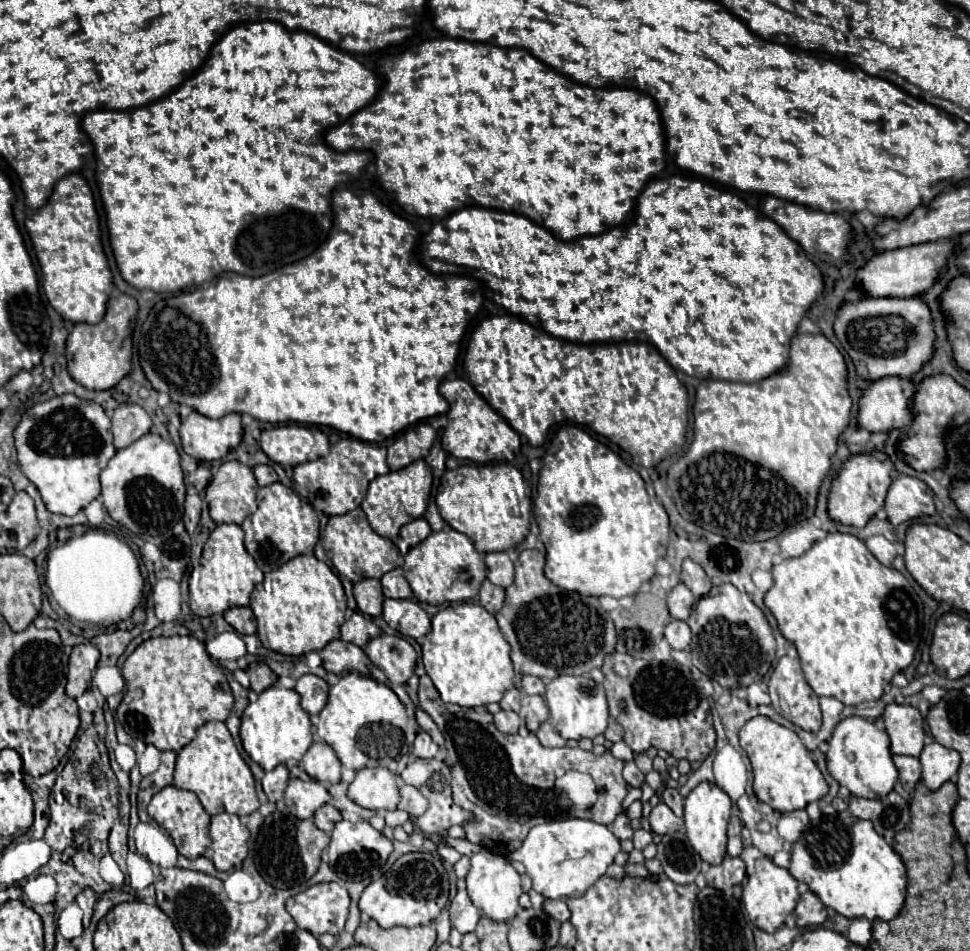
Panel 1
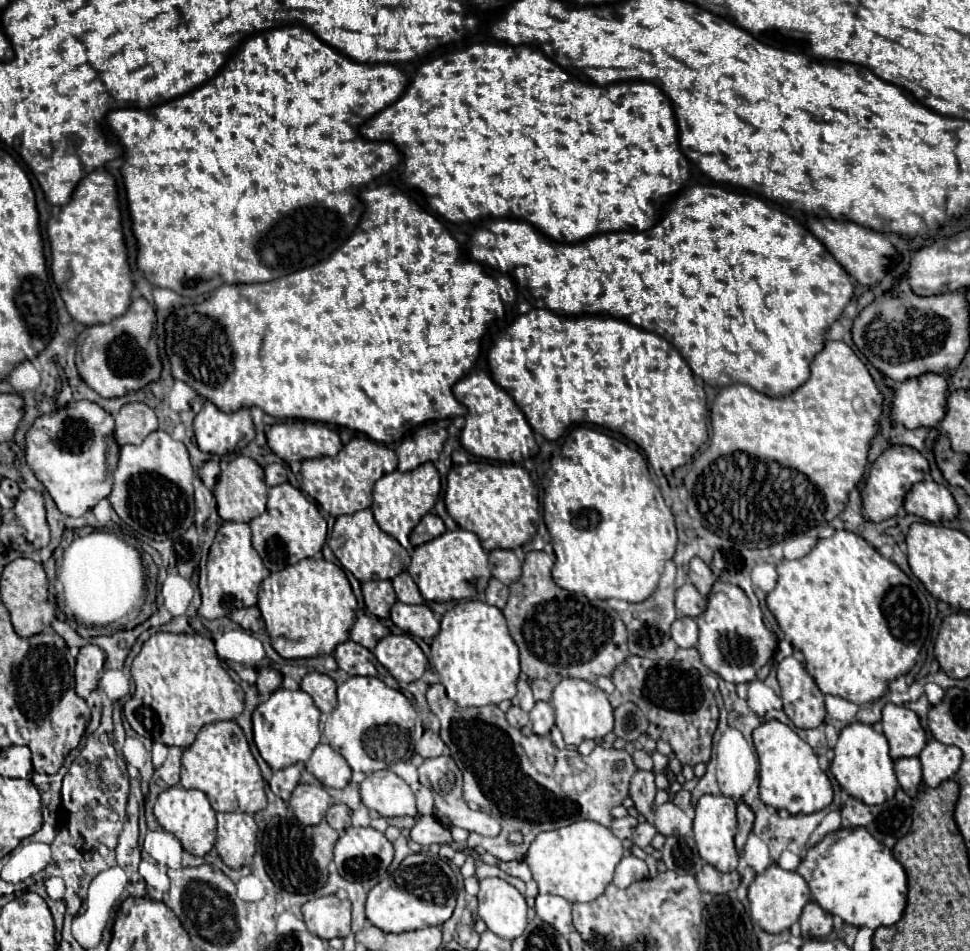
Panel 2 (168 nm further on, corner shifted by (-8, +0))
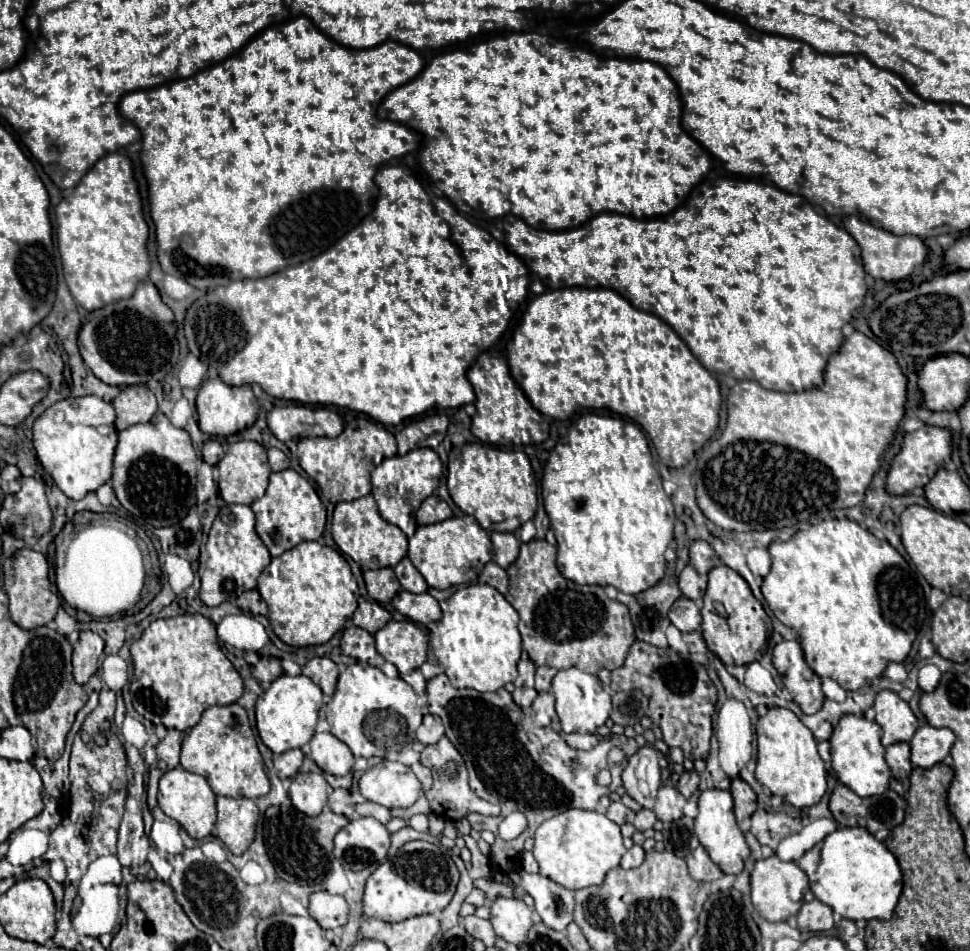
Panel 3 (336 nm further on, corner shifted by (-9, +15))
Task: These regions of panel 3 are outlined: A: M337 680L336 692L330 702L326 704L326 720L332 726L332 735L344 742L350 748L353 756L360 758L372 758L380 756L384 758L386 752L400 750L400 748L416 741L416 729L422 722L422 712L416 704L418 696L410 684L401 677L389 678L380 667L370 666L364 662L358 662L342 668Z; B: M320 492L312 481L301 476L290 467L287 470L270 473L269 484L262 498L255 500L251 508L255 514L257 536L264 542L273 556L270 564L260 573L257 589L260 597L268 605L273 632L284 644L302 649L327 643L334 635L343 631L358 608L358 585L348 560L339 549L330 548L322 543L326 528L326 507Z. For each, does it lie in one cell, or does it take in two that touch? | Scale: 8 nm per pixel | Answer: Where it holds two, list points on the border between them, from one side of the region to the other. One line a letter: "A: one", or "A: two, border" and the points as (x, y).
A: one
B: two, border (321, 542), (318, 540), (300, 541), (290, 549), (273, 557)

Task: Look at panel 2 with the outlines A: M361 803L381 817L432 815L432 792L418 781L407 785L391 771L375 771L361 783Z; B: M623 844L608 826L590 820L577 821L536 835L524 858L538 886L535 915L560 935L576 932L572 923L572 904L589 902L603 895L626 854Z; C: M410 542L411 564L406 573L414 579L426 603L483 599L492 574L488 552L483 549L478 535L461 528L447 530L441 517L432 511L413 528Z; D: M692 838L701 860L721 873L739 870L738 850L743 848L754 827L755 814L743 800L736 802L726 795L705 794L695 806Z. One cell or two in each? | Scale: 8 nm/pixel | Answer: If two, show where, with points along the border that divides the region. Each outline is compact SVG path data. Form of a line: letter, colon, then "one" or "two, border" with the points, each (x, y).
A: two, border (410, 786), (415, 797), (416, 810), (419, 814)
B: two, border (538, 894), (547, 893), (562, 896), (572, 903)
C: two, border (448, 530), (430, 540), (412, 548)
D: two, border (736, 802), (735, 816), (737, 825), (733, 842), (738, 849)

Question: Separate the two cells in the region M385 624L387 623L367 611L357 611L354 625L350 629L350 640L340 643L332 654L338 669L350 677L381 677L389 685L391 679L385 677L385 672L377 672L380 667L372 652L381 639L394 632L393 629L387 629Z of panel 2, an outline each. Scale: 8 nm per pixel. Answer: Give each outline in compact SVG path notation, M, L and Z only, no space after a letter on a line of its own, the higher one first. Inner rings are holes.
M357 611L354 625L350 629L350 640L373 651L381 639L394 632L393 629L387 629L385 624L387 623L367 611Z
M347 640L345 643L340 643L332 655L337 661L338 669L348 673L350 677L381 677L387 685L391 683L391 679L385 677L385 672L377 672L377 669L380 671L380 667L373 652L355 641Z

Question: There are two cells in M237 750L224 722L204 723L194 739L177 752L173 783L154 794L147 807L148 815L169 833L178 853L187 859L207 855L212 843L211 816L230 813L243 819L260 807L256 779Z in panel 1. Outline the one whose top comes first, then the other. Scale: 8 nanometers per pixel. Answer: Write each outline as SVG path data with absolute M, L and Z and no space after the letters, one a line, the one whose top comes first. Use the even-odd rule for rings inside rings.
M224 722L204 723L194 739L177 752L172 784L178 789L193 791L209 816L219 813L238 815L240 819L250 816L260 807L256 779L237 750Z
M173 784L168 785L153 795L147 812L162 829L169 833L180 855L187 857L187 859L197 859L197 857L207 855L208 847L212 843L210 836L211 816L207 814L193 791L178 789Z

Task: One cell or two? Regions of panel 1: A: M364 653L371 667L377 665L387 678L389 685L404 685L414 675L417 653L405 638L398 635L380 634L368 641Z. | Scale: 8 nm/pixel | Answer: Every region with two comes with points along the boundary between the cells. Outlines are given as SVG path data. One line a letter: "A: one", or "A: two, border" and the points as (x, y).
A: one

